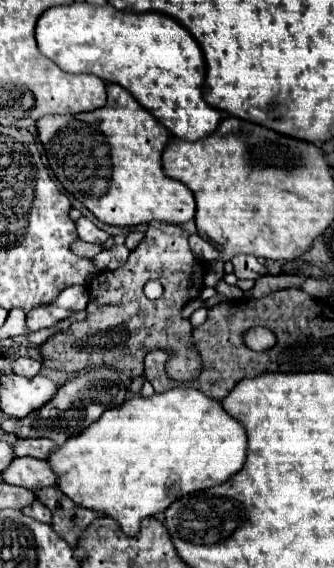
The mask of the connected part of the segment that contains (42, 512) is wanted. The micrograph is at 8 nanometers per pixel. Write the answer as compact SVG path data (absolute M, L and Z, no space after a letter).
M34 500L30 506L26 506L24 510L22 510L26 516L30 516L30 518L34 518L34 520L40 520L40 522L44 522L44 524L50 524L50 520L52 520L52 516L50 516L50 510L44 506L44 504L38 504L38 500Z

